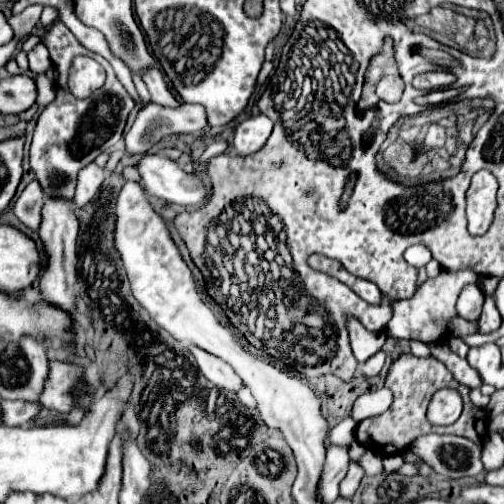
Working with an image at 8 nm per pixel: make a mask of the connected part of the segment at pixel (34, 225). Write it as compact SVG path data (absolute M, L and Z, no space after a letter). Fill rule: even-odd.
M33 181L25 187L25 191L21 193L21 197L15 201L13 205L13 213L17 215L17 219L27 225L29 229L37 231L39 223L41 223L41 207L43 207L43 189L39 189L39 183Z

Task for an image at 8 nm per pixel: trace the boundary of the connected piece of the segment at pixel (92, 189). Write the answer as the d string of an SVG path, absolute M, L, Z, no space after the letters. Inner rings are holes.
M95 163L87 165L79 173L79 183L77 183L77 193L75 193L75 205L77 207L85 207L89 201L93 201L97 197L97 193L101 191L103 181L105 181L105 171L101 167L97 167Z

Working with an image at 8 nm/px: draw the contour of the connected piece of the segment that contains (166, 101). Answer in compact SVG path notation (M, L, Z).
M155 63L155 67L147 69L147 73L143 73L143 81L151 93L153 103L163 105L163 107L179 107L179 101L169 91L169 85L165 81L165 73L161 71L161 67L157 63Z

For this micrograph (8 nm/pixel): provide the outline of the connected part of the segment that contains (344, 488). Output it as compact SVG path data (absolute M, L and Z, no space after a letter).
M351 461L351 463L349 463L349 471L347 471L345 479L341 481L341 495L343 495L343 497L351 497L351 495L357 491L363 475L365 475L363 467L361 467L357 461Z

